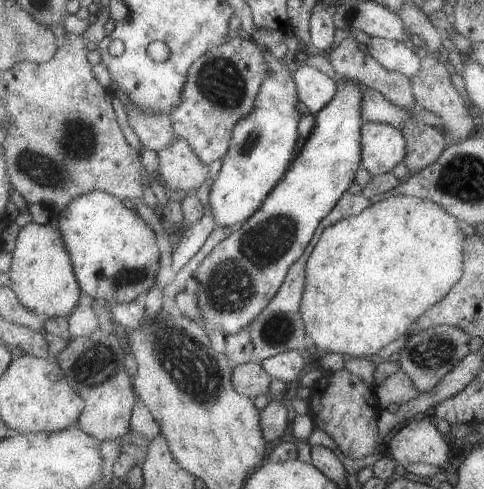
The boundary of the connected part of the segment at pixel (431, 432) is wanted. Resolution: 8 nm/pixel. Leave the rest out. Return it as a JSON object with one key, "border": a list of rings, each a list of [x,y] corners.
{"border":[[[428,419],[415,420],[400,429],[391,438],[388,448],[395,460],[405,468],[417,462],[441,466],[451,456],[447,440]]]}

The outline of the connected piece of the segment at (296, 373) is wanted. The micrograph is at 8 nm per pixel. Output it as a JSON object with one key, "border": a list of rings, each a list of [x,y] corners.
{"border":[[[291,350],[271,359],[267,359],[261,363],[264,370],[272,377],[272,379],[280,379],[281,381],[299,382],[301,372],[305,368],[305,357],[303,352]]]}

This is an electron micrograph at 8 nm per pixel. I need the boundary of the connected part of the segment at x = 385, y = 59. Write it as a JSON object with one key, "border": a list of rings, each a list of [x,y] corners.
{"border":[[[371,37],[367,49],[368,53],[388,70],[399,72],[409,78],[417,76],[420,72],[419,56],[411,50],[408,42]]]}

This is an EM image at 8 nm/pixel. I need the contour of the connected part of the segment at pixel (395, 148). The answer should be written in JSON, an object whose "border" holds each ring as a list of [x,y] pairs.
{"border":[[[364,122],[362,164],[373,175],[388,174],[406,160],[408,143],[401,128],[386,123]]]}

